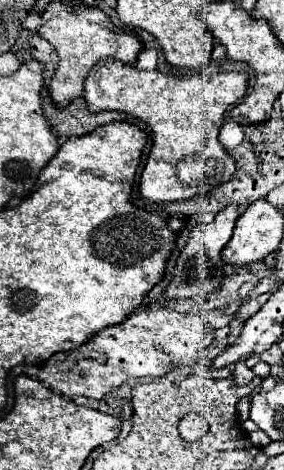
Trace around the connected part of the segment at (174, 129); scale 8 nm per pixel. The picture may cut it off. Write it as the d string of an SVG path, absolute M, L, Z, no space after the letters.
M104 59L96 63L84 83L84 101L90 111L124 111L140 121L144 121L152 131L152 151L148 163L140 177L140 197L148 203L174 203L188 201L200 193L228 183L236 171L234 159L218 143L218 131L222 127L222 117L228 107L240 103L246 95L248 77L246 73L214 73L214 75L194 75L176 77L164 75L160 71L140 71L134 65L126 65L114 59Z

